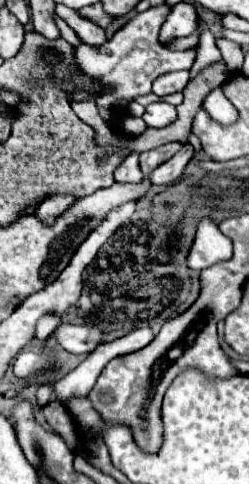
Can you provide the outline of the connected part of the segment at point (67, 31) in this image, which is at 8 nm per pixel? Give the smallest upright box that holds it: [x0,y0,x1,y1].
[56,16,82,46]

